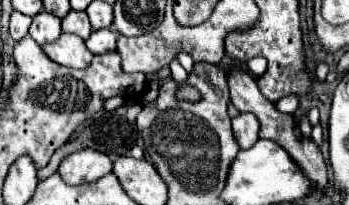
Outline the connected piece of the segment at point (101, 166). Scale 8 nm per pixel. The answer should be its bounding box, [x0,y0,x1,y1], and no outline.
[59,148,111,184]

